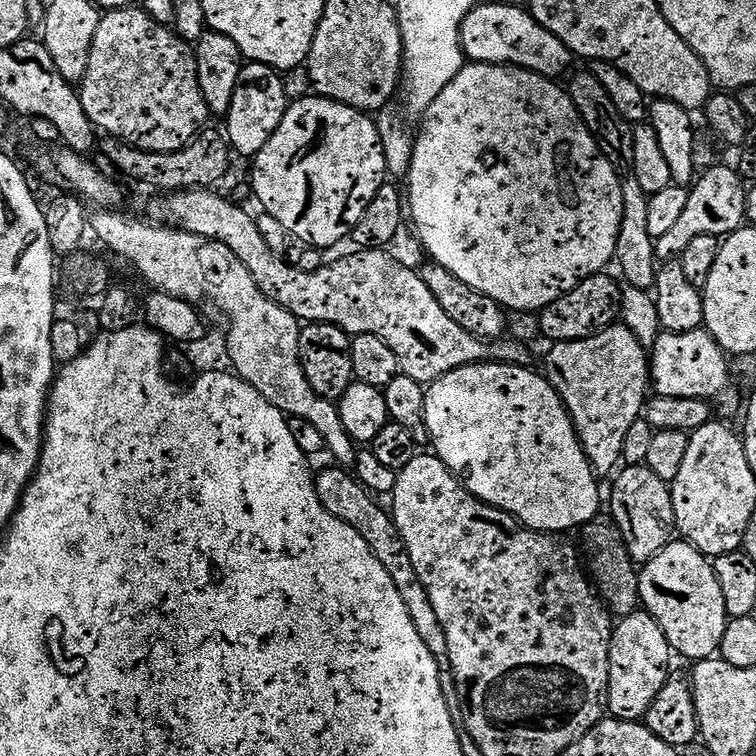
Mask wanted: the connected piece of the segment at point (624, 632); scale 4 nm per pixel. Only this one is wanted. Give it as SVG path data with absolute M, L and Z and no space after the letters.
M637 610L623 617L612 629L609 646L609 684L607 711L621 720L639 721L647 717L648 707L666 686L674 653L666 634L649 612Z

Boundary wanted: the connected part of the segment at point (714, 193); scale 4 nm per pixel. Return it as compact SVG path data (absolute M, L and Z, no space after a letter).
M720 164L717 168L710 169L704 177L702 176L691 185L692 193L687 193L687 200L674 226L666 234L654 240L657 261L675 261L683 257L684 251L695 244L697 236L727 238L745 223L747 195L739 174L734 169Z

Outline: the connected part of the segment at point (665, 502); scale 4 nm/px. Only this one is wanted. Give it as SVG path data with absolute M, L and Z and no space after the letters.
M625 467L623 471L615 477L617 480L612 484L610 516L616 529L622 534L630 558L637 565L643 566L674 539L676 519L674 518L672 490L669 481L658 478L658 474L654 474L652 468Z

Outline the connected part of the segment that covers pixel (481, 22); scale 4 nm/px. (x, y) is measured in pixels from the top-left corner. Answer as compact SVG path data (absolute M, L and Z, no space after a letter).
M477 3L460 23L460 46L469 61L477 64L503 64L516 70L535 72L537 76L556 78L574 60L568 47L550 30L543 28L532 13L512 4Z

